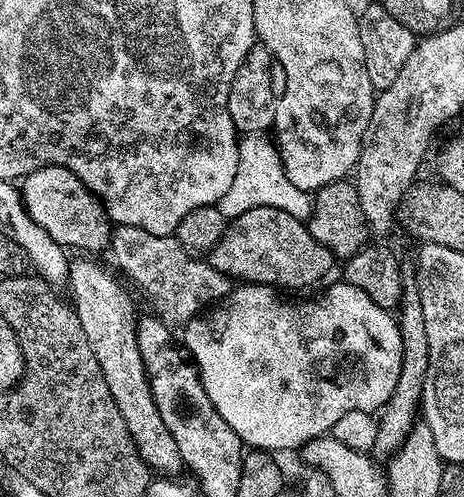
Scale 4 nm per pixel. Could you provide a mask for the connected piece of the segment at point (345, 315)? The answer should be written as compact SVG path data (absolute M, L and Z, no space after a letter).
M245 283L240 287L232 288L226 298L218 302L206 315L194 317L192 321L188 321L186 325L182 326L181 333L183 333L184 341L182 344L195 368L199 370L199 378L205 387L209 403L213 403L217 415L221 415L221 419L225 419L225 423L229 423L229 427L233 427L233 431L243 440L243 444L248 450L261 449L272 455L278 454L278 449L302 450L306 441L330 434L337 419L341 419L341 415L345 415L349 411L375 413L382 410L389 395L393 395L393 387L397 387L397 379L401 375L403 344L401 343L399 322L388 310L377 307L377 303L373 303L373 299L369 299L357 287L346 283L338 284L329 286L320 297L311 297L308 301L295 302L286 301L283 298L286 296L280 295L274 288Z

